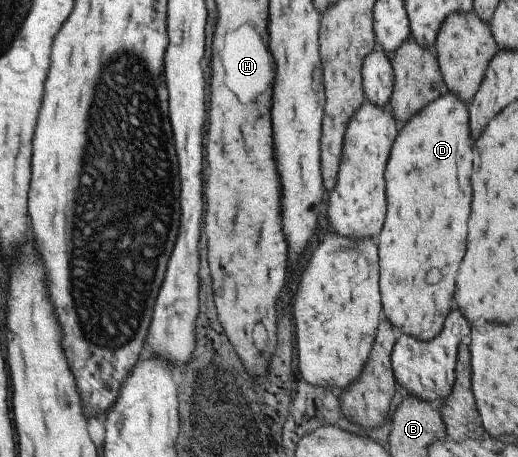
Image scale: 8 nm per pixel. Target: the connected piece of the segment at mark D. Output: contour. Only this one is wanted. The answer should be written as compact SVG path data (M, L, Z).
M448 92L404 124L386 164L386 218L376 246L382 312L394 328L419 341L431 341L452 308L454 276L466 248L470 164L466 106Z

